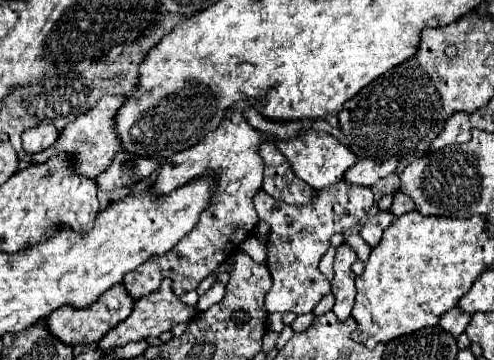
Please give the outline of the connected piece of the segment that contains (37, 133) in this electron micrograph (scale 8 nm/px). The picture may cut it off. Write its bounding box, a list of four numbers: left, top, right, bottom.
[22,125,60,155]

